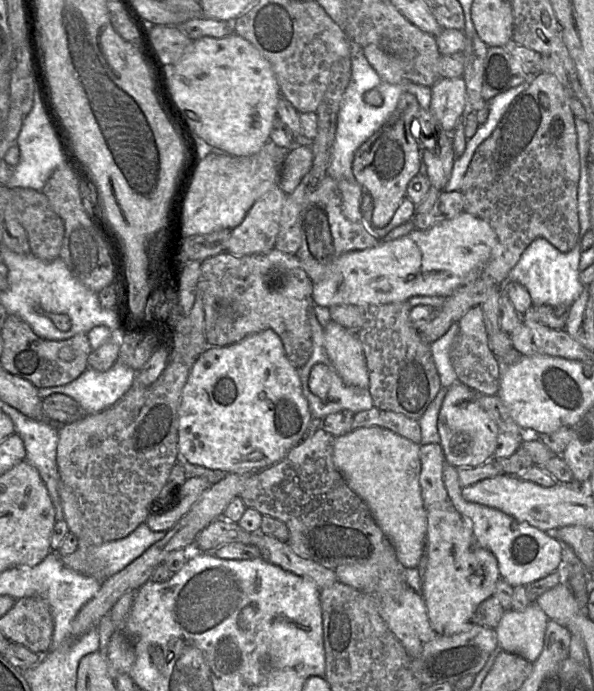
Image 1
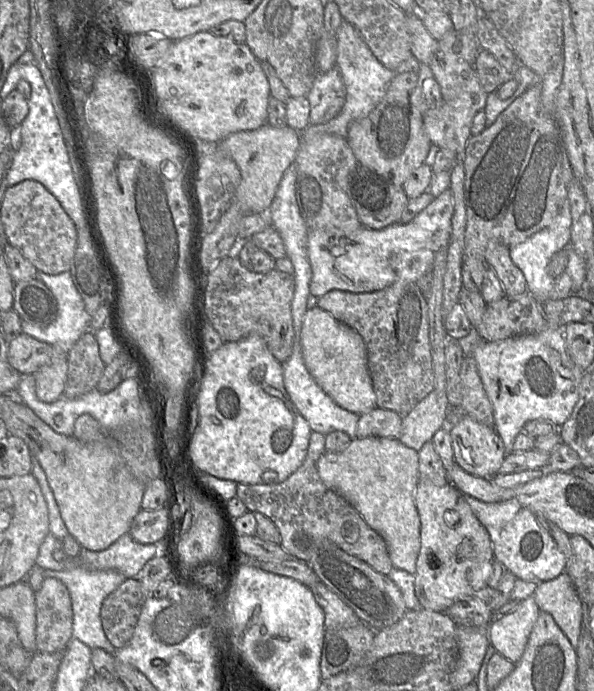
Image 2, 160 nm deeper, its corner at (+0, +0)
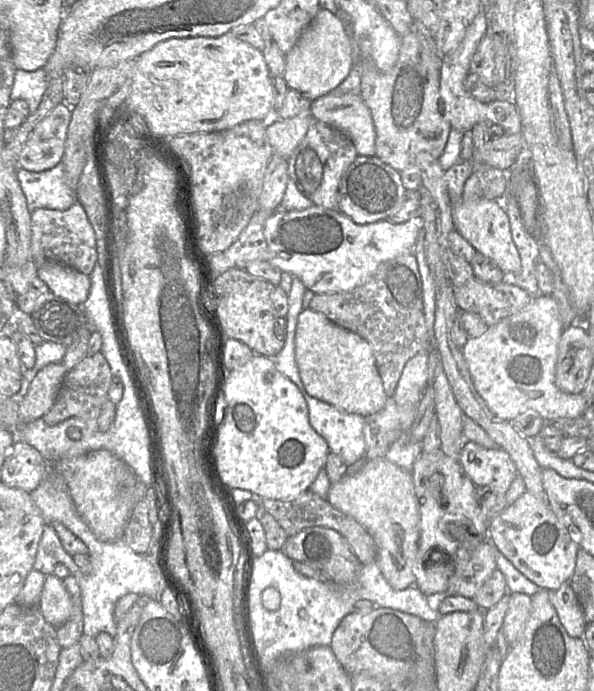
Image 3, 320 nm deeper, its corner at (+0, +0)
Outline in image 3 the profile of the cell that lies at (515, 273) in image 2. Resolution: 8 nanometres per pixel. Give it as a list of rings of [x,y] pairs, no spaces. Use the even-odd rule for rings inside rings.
[[[461,200],[453,205],[455,229],[476,249],[491,259],[504,273],[518,273],[521,269],[519,252],[512,239],[509,218],[498,200]]]

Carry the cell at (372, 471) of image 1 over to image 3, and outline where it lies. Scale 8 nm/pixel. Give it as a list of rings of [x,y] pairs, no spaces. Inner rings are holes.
[[[385,457],[368,460],[364,467],[352,476],[343,476],[330,485],[328,502],[360,523],[373,537],[377,548],[377,563],[385,580],[398,590],[415,586],[415,557],[420,536],[420,512],[414,491],[412,472],[390,462]]]

